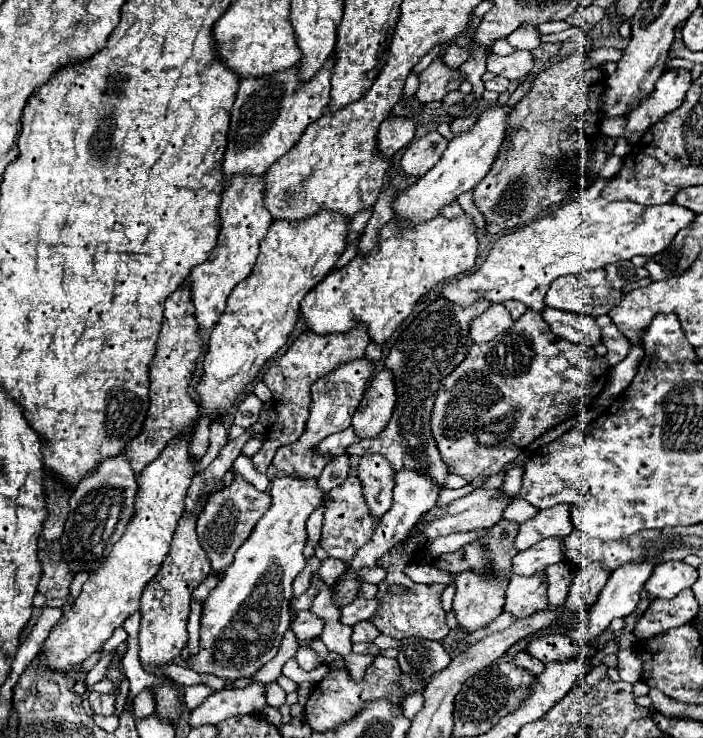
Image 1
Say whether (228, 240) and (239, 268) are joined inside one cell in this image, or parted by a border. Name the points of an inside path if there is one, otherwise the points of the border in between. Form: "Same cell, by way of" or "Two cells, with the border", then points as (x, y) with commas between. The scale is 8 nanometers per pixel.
Same cell, by way of (242, 250)

